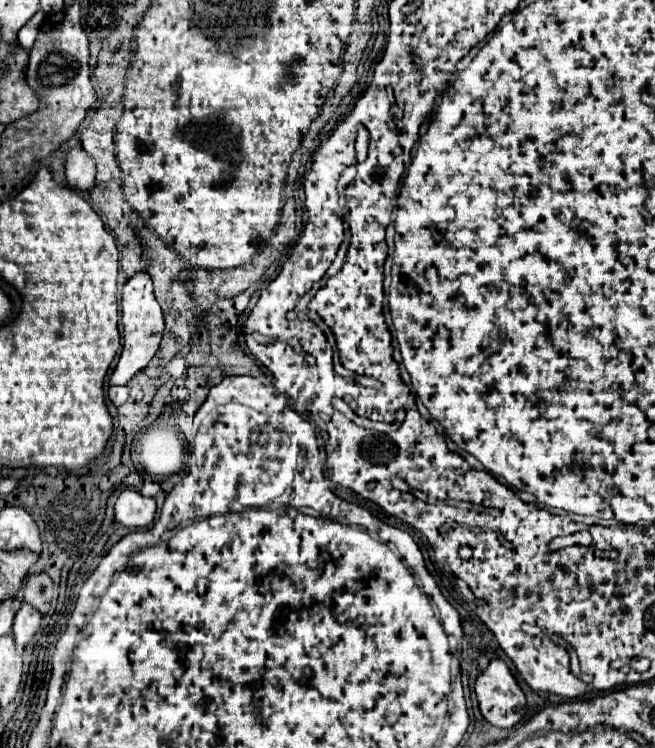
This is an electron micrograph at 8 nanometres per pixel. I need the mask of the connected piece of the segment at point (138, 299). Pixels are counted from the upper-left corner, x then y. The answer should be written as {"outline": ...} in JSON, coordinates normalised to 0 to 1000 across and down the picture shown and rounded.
{"outline":[[[223,361],[208,364],[189,382],[186,390],[186,430],[189,430],[189,468],[183,473],[183,481],[168,503],[168,513],[192,513],[208,497],[226,489],[232,476],[238,473],[247,444],[250,444],[250,420],[244,406],[235,398],[232,372]]]}

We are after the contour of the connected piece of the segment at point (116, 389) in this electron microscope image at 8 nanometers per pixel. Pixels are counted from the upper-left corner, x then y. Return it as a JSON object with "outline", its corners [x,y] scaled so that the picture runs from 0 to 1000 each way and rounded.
{"outline":[[[168,516],[165,532],[168,532],[177,543],[189,540],[189,537],[195,535],[195,516]]]}

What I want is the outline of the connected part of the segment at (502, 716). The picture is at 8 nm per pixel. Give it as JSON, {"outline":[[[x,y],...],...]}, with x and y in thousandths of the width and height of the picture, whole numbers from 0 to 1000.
{"outline":[[[751,882],[724,917],[736,957],[760,973],[785,973],[803,955],[803,930],[769,882]]]}

